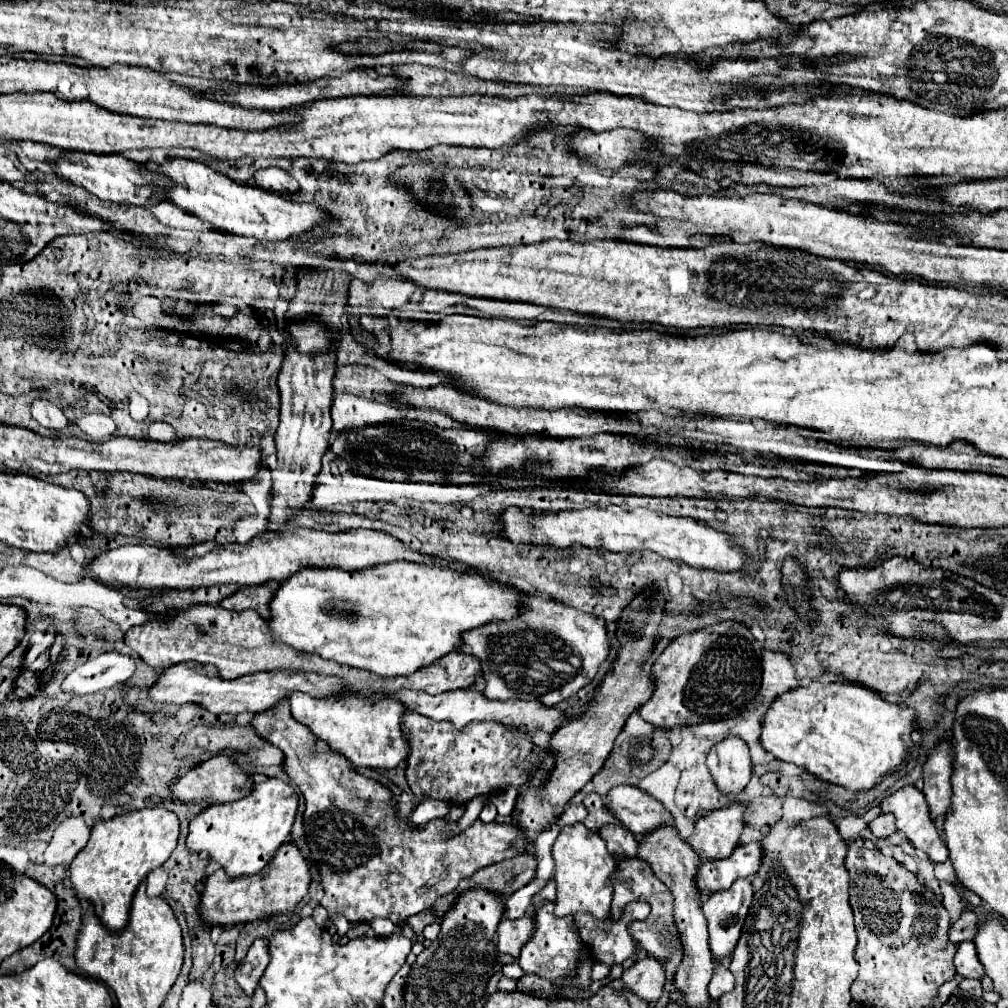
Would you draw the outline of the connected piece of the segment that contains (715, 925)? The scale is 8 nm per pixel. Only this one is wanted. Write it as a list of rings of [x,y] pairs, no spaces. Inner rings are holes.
[[[736,879],[730,889],[714,891],[702,905],[704,917],[708,921],[710,951],[714,959],[722,961],[724,955],[734,951],[752,905],[752,897],[752,883],[748,879]]]

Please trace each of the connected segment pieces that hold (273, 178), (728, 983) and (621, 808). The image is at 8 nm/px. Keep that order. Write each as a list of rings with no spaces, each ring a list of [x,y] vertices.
[[[268,167],[268,169],[260,169],[256,175],[256,187],[264,189],[264,191],[272,191],[278,195],[294,195],[300,191],[298,181],[288,175],[284,169],[280,167]]]
[[[722,963],[714,969],[714,975],[712,975],[712,981],[708,985],[708,991],[710,991],[710,997],[712,999],[718,999],[722,997],[724,993],[730,993],[734,989],[734,975],[730,973],[728,967],[724,967]]]
[[[620,785],[608,793],[608,809],[628,827],[638,839],[652,833],[656,827],[674,827],[674,817],[664,805],[642,793],[638,787]]]

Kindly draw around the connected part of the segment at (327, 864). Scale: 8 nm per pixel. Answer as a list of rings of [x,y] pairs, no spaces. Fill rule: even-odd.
[[[280,703],[280,707],[276,707],[274,711],[254,715],[252,725],[262,739],[282,749],[286,757],[284,769],[290,781],[304,795],[304,831],[310,845],[312,861],[320,869],[324,885],[322,905],[326,907],[328,915],[342,913],[348,921],[372,921],[374,917],[388,917],[392,923],[400,925],[400,921],[408,919],[410,915],[430,909],[440,895],[454,891],[462,879],[472,877],[472,873],[480,867],[520,855],[528,847],[528,839],[516,825],[482,823],[480,819],[464,833],[454,837],[450,835],[450,823],[446,819],[434,819],[418,831],[410,829],[408,821],[398,821],[394,817],[396,811],[392,803],[392,793],[384,785],[356,773],[350,767],[348,759],[342,759],[340,753],[316,753],[314,747],[318,739],[312,735],[312,731],[308,731],[290,715],[290,703]]]

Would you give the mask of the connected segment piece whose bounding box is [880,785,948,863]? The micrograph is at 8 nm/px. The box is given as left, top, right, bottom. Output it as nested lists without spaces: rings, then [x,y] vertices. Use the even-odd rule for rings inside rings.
[[[906,785],[900,791],[892,793],[880,803],[884,813],[892,813],[896,817],[896,827],[906,835],[906,839],[920,851],[924,851],[934,863],[942,863],[948,859],[948,849],[942,843],[934,821],[930,819],[930,811],[924,799],[914,785]]]

